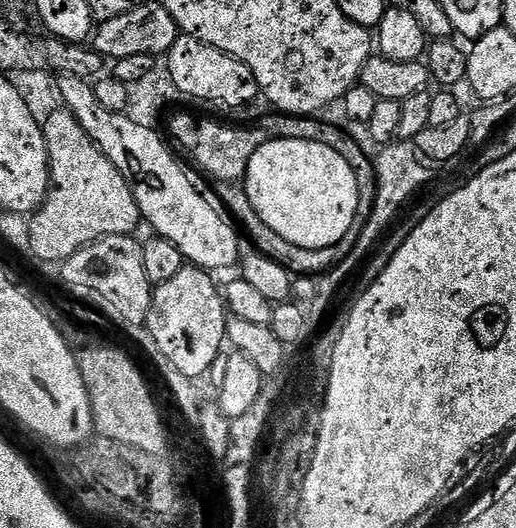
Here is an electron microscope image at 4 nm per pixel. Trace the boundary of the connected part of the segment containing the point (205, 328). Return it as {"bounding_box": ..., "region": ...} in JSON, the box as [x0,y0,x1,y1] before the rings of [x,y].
{"bounding_box":[146,264,230,380],"region":[[[185,264],[178,276],[166,280],[152,292],[152,307],[146,323],[150,336],[166,356],[172,368],[193,380],[207,375],[217,365],[220,345],[223,347],[228,332],[230,314],[222,297],[221,287],[211,273]]]}

